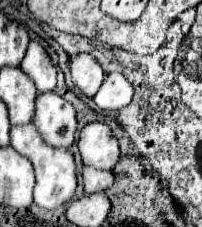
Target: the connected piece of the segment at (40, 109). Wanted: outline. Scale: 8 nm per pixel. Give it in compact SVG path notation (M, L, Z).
M54 91L40 93L36 97L36 113L32 121L46 143L62 149L70 149L70 145L74 143L76 111Z

